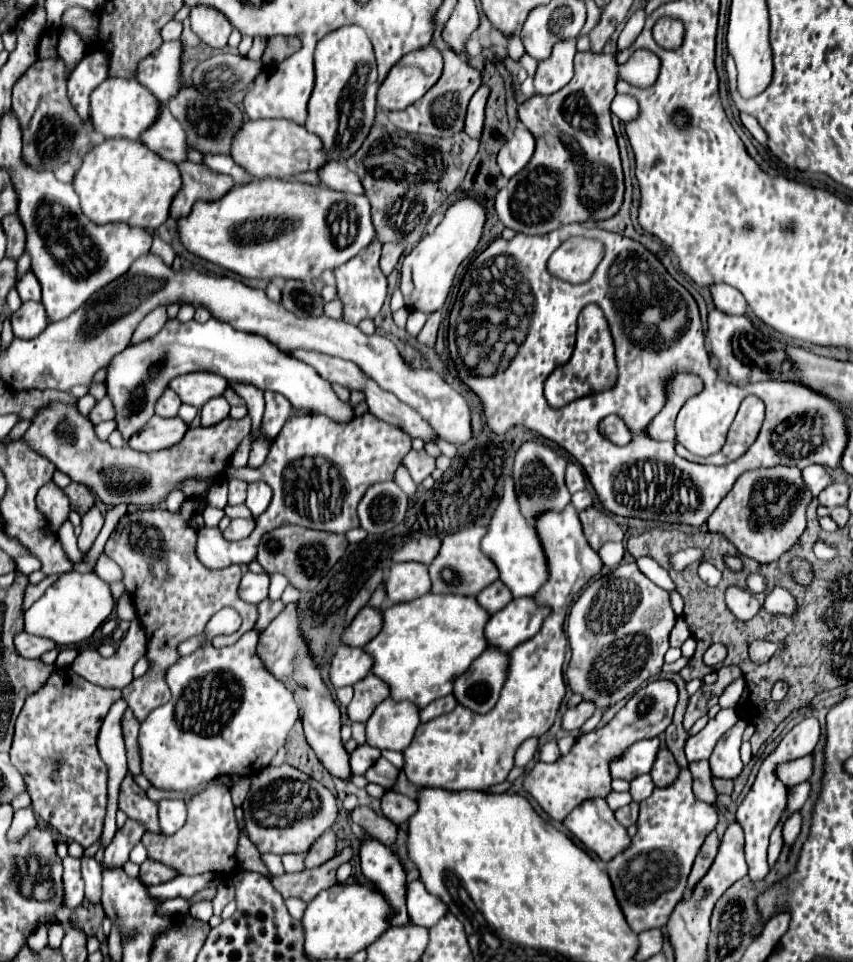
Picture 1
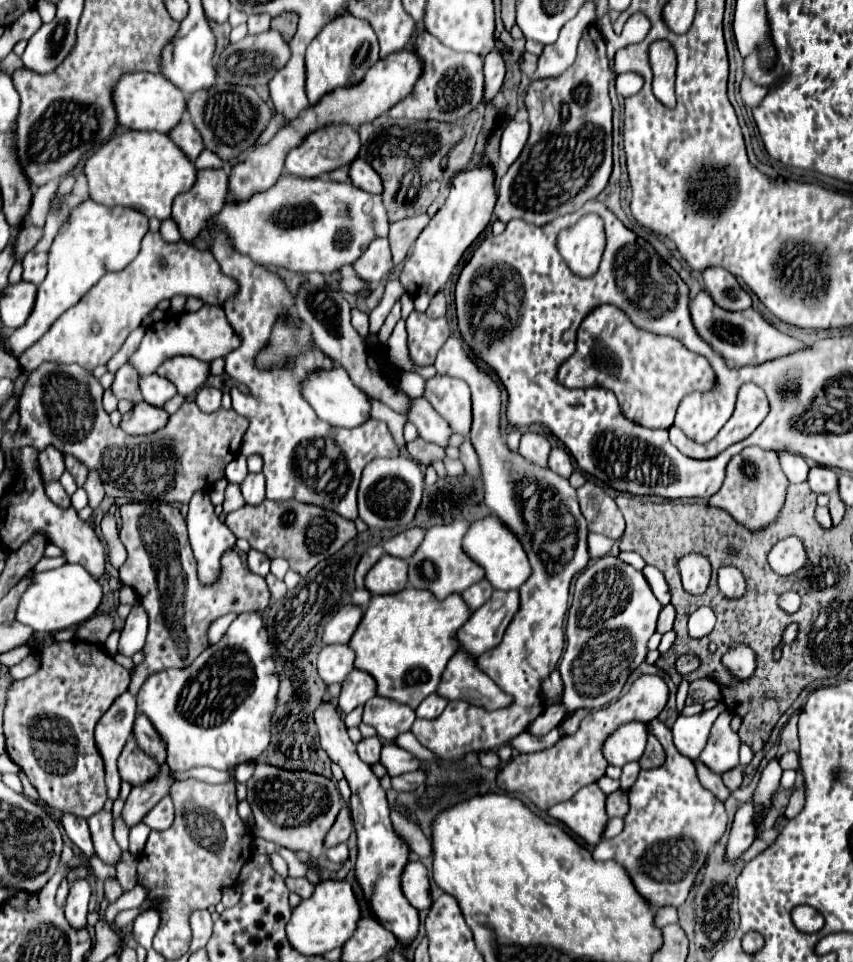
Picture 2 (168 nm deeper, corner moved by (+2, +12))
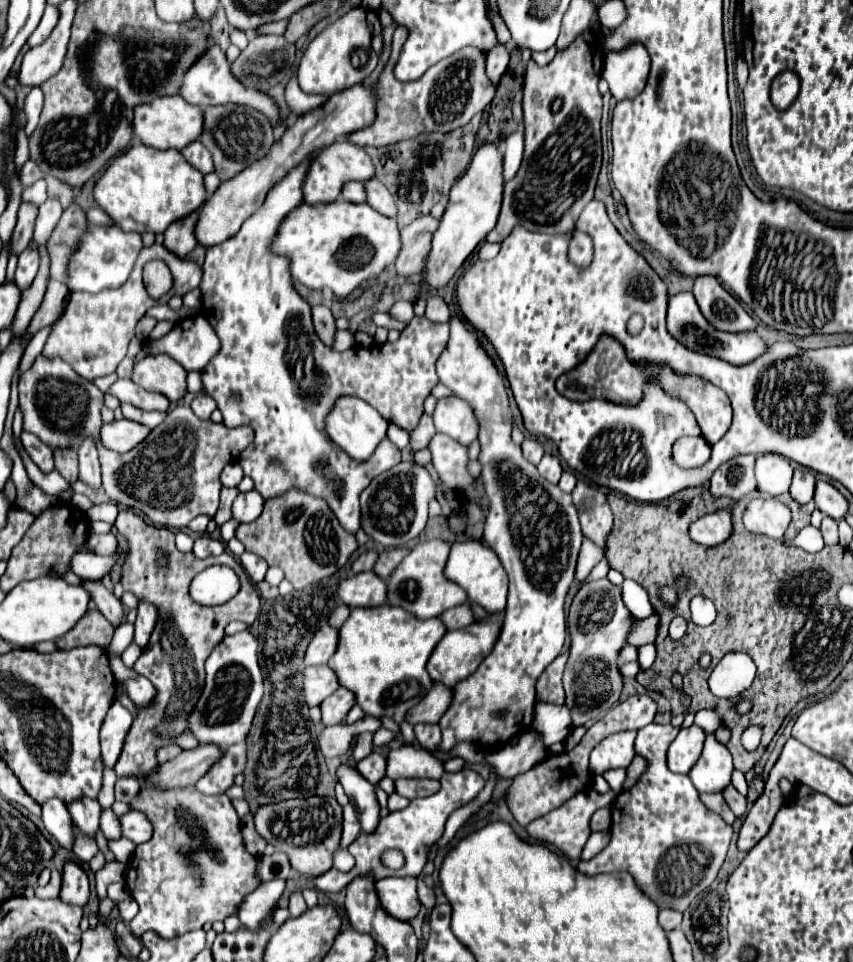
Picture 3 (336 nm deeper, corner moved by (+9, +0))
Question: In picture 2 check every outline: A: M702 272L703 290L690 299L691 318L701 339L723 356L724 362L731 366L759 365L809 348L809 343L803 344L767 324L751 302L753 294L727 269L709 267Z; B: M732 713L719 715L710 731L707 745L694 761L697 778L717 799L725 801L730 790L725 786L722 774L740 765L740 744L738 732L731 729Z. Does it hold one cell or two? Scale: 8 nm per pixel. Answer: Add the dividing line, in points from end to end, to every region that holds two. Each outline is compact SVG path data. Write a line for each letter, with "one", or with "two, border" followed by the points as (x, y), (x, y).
A: two, border (703, 290), (720, 307), (725, 309), (735, 310), (753, 306)
B: two, border (698, 759), (712, 771), (721, 775)

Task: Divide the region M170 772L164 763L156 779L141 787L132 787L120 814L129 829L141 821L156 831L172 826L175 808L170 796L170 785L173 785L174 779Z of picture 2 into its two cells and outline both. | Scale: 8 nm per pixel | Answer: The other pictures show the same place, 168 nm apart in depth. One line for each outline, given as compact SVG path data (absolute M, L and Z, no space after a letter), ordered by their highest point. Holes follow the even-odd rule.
M164 763L160 766L156 779L141 787L132 787L125 806L123 806L123 812L120 814L129 829L140 824L143 817L154 808L154 805L157 805L164 796L170 795L170 785L174 783L170 772L169 767Z
M170 795L164 796L163 799L154 805L154 808L143 817L143 823L153 830L165 830L172 826L175 818L175 808Z

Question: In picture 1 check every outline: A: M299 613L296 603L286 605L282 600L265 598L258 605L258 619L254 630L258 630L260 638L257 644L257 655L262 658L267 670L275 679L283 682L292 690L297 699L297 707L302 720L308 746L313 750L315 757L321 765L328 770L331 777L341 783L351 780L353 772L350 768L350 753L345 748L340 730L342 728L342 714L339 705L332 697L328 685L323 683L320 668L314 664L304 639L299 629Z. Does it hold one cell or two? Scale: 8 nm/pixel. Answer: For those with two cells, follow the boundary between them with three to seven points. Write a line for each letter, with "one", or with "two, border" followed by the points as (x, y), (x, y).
A: two, border (286, 605), (272, 619), (260, 633)

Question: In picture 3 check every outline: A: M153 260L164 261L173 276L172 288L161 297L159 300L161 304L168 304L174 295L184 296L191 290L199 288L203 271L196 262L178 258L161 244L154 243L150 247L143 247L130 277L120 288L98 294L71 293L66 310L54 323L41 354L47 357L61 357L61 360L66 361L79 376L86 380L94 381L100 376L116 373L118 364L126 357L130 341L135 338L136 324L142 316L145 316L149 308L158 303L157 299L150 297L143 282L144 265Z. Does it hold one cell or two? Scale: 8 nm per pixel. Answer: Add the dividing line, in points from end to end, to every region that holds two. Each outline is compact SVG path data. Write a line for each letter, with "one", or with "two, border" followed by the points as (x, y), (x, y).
A: one

